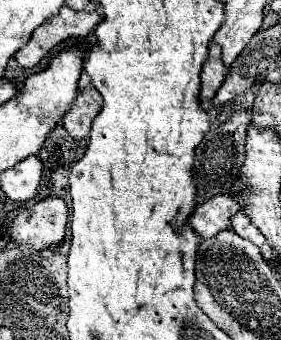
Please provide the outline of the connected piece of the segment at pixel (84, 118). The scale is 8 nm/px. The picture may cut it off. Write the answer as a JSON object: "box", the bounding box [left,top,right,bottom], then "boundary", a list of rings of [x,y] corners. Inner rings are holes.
{"box":[62,88,102,140],"boundary":[[[84,88],[80,92],[80,96],[76,98],[72,110],[62,120],[64,122],[64,130],[76,140],[88,138],[90,124],[92,124],[94,116],[100,112],[100,108],[102,108],[100,92],[94,90],[94,88]]]}

